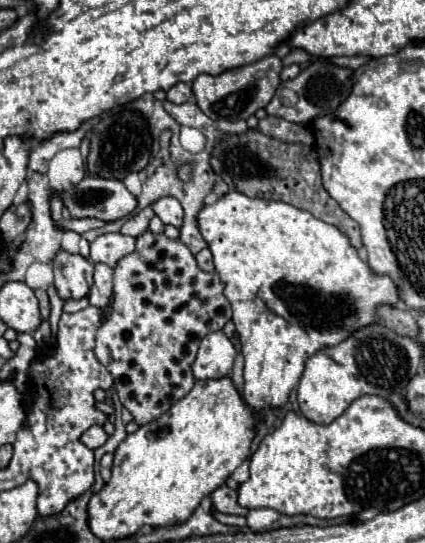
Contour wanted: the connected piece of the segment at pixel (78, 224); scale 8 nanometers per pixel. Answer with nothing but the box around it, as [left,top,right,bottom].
[59,218,105,234]

